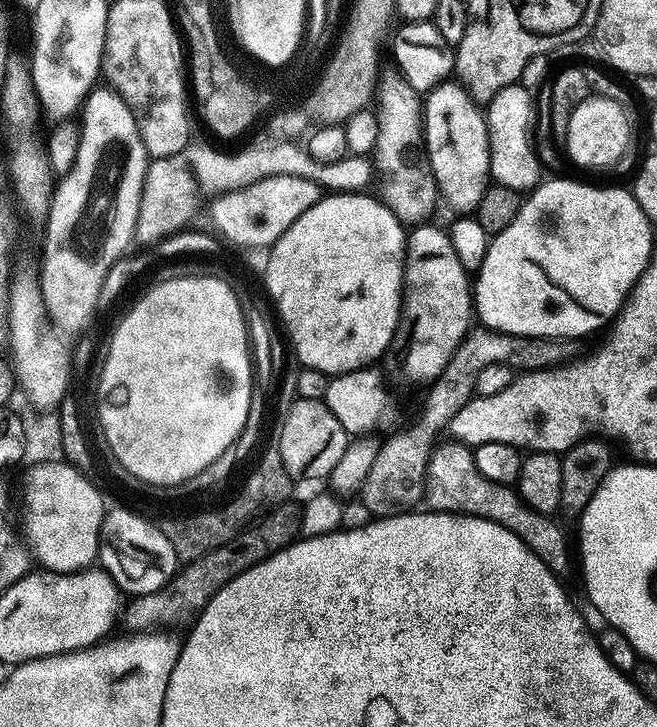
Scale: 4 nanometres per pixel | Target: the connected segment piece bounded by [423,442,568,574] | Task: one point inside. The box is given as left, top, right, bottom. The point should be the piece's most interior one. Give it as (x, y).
(453, 484)

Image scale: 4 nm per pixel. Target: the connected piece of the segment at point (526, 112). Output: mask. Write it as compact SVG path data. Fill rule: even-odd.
M517 82L498 90L486 106L491 179L521 194L535 188L542 180L540 160L532 145L532 100L533 93L527 92Z

